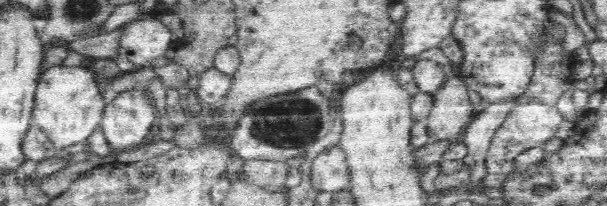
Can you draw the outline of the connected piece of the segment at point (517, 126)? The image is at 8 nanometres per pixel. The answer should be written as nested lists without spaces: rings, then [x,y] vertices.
[[[535,99],[529,103],[519,102],[504,119],[499,129],[495,131],[490,149],[487,153],[485,165],[487,174],[508,174],[515,171],[513,163],[515,157],[525,151],[538,147],[549,141],[559,129],[564,120],[556,106],[545,105]]]

